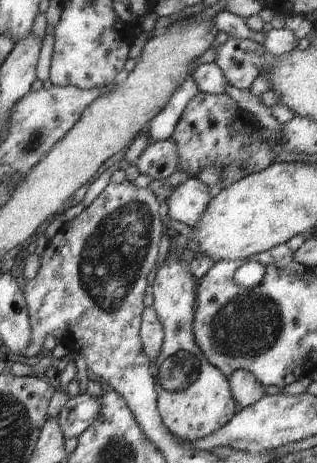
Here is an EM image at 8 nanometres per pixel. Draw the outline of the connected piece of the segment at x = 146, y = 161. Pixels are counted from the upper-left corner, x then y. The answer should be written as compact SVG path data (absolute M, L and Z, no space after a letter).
M171 139L160 142L149 141L145 151L133 165L139 168L141 176L164 181L178 170L178 147Z

